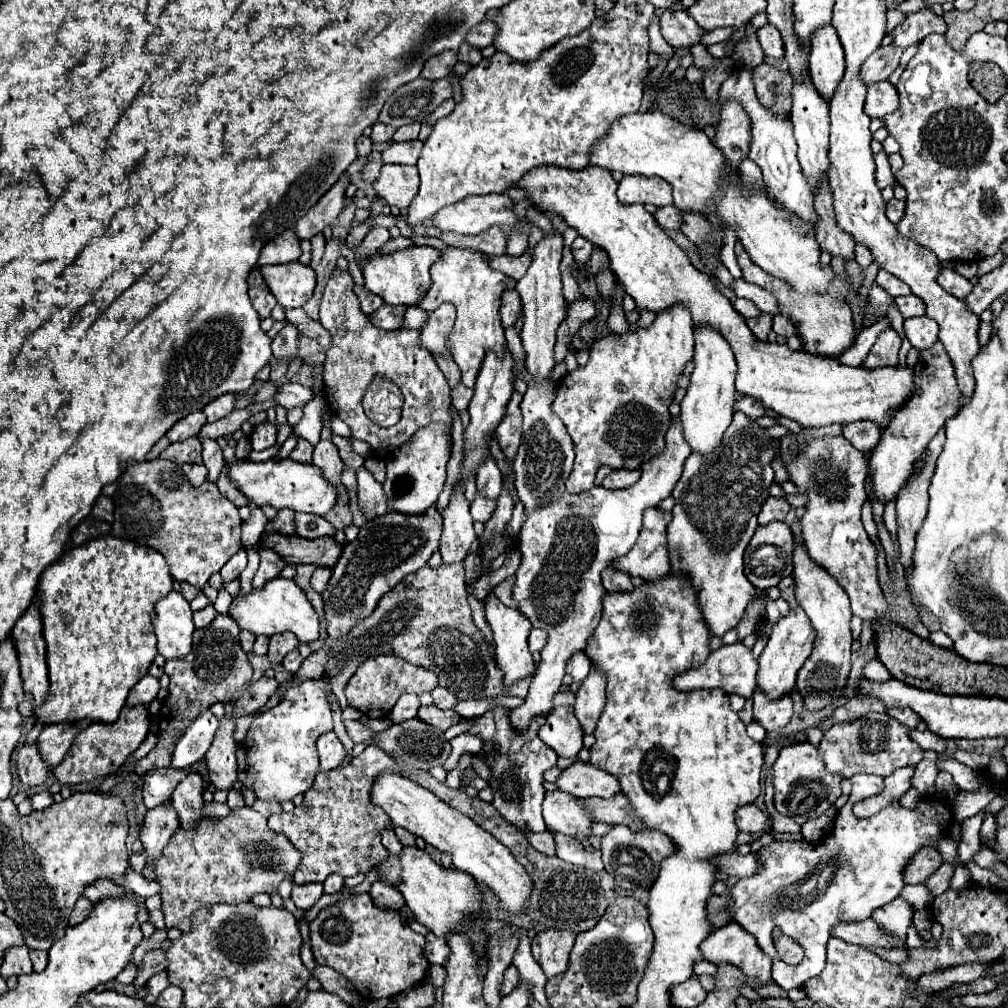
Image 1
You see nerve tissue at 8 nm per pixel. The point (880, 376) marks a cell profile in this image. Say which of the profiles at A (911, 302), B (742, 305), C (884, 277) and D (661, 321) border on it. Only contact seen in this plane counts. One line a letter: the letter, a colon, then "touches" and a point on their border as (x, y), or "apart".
A: apart
B: touches (738, 312)
C: apart
D: touches (679, 304)

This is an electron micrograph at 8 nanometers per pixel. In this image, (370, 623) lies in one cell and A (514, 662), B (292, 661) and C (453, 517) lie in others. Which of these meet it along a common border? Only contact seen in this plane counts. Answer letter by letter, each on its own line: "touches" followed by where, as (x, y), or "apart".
A: touches (502, 676)
B: apart
C: touches (452, 563)

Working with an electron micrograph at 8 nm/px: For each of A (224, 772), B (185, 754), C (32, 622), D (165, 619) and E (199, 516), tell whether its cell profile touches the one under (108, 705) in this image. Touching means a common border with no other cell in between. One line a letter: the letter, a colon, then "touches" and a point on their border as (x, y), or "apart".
A: apart
B: apart
C: touches (45, 659)
D: touches (153, 618)
E: touches (150, 547)

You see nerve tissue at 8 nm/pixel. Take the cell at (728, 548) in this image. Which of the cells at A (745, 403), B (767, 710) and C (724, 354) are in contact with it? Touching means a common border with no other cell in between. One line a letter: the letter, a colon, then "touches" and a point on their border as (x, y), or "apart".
A: touches (745, 414)
B: apart
C: touches (720, 440)

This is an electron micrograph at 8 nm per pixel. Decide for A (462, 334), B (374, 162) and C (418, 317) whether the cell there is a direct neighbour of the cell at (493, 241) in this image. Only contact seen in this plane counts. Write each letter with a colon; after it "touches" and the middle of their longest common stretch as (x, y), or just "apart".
A: touches (469, 248)
B: apart
C: apart

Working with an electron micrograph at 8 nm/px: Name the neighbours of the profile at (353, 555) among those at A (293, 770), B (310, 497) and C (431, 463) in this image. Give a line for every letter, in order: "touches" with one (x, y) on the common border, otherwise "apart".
A: touches (308, 678)
B: apart
C: touches (409, 513)

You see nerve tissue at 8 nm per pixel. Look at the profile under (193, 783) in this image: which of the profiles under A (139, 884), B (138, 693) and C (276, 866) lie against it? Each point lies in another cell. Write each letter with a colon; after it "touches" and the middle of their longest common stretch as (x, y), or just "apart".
A: apart
B: apart
C: touches (191, 827)

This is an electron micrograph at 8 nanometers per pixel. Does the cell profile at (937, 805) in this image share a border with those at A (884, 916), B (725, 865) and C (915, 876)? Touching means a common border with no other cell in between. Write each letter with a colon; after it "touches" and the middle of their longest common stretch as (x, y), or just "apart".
A: touches (884, 905)
B: touches (755, 871)
C: touches (912, 858)

